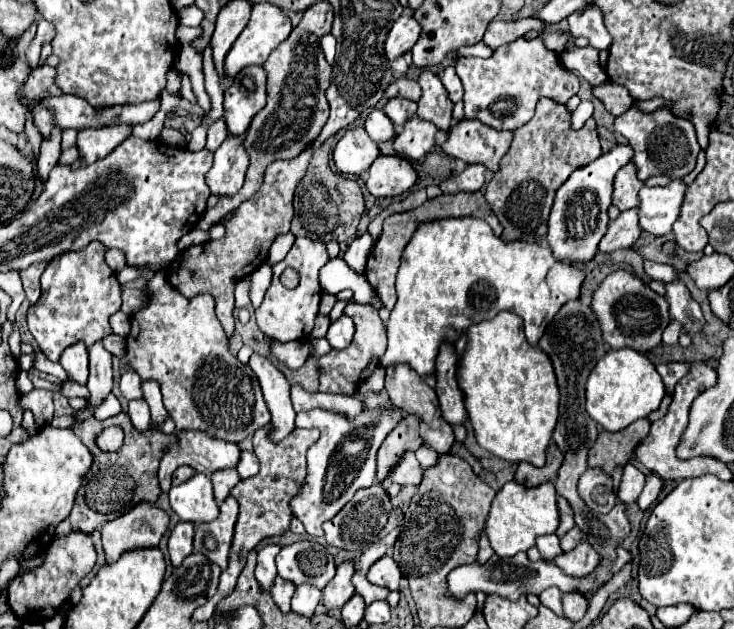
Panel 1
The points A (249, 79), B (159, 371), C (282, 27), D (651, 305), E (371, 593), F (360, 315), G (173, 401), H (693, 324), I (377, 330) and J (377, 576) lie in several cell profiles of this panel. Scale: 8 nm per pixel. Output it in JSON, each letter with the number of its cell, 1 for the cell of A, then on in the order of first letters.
{"A":1,"B":2,"C":3,"D":4,"E":5,"F":6,"G":2,"H":7,"I":6,"J":8}

